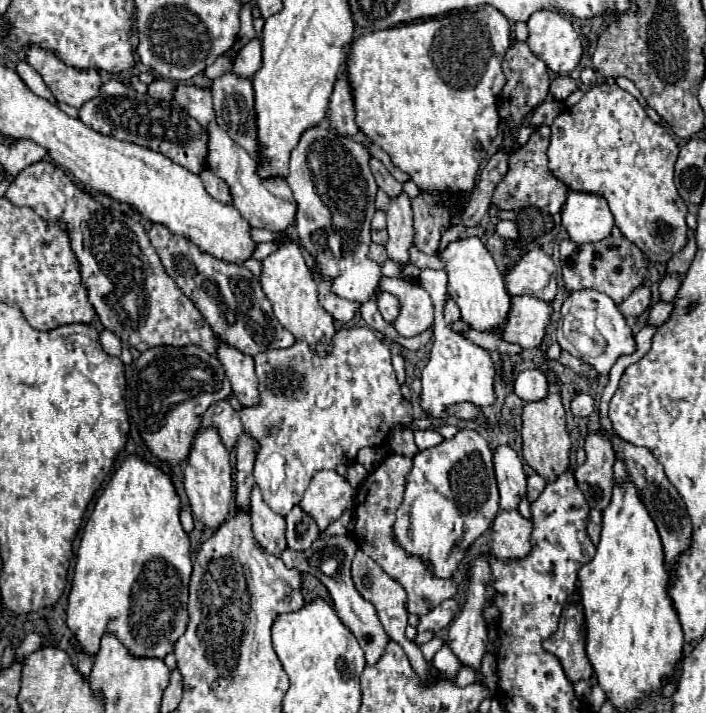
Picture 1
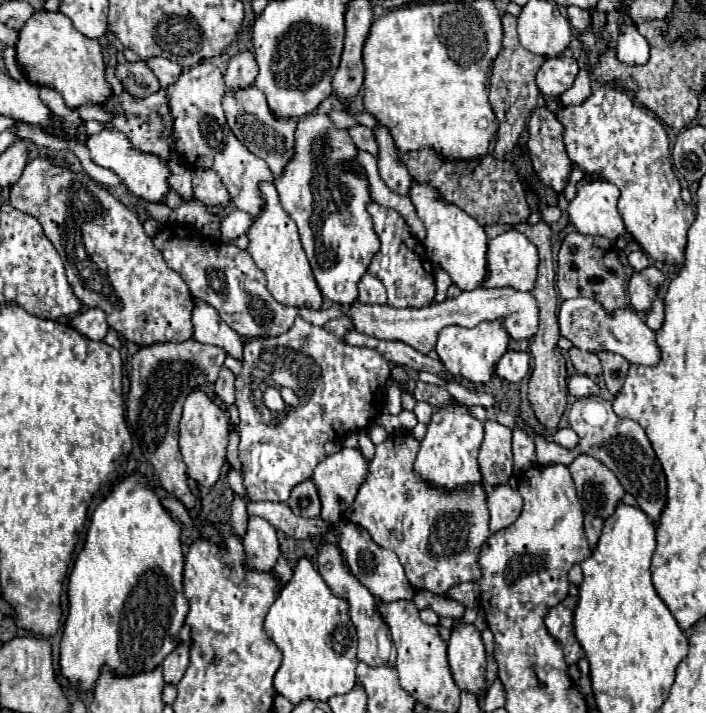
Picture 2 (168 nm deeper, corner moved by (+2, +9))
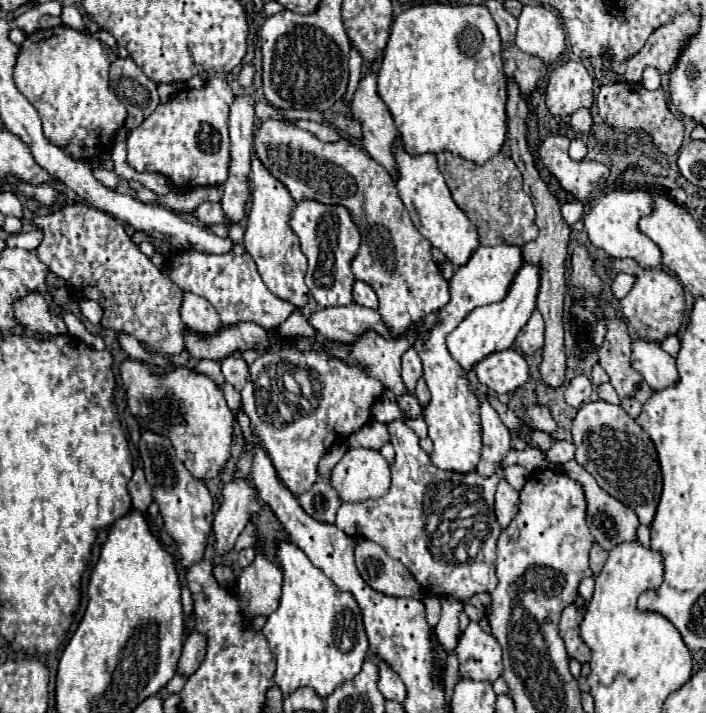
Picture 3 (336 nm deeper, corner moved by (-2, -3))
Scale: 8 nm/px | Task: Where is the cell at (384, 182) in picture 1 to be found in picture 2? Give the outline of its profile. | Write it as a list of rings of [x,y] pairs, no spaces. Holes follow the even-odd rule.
[[[359,125],[359,127],[349,129],[349,135],[351,135],[351,139],[355,141],[357,149],[367,151],[367,153],[371,153],[373,157],[377,157],[377,141],[373,141],[373,131],[371,131],[371,129],[367,129],[365,125]]]

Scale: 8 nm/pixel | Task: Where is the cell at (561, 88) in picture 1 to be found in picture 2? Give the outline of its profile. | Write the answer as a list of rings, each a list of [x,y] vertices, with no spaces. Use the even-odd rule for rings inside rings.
[[[561,55],[561,57],[547,59],[537,73],[537,87],[541,89],[543,95],[559,97],[573,85],[577,71],[579,65],[571,57]]]

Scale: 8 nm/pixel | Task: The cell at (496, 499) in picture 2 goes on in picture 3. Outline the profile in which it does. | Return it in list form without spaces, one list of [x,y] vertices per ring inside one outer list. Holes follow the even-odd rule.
[[[501,479],[495,493],[495,515],[503,529],[511,523],[517,509],[519,509],[519,491],[515,491],[505,479]]]

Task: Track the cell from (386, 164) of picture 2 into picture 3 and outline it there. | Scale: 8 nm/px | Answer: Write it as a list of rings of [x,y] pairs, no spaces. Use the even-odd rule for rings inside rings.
[[[375,59],[371,71],[359,81],[359,87],[357,87],[355,95],[353,95],[351,111],[353,111],[353,119],[361,123],[361,129],[363,129],[363,139],[361,139],[361,141],[363,141],[363,145],[365,145],[367,153],[369,153],[379,165],[383,165],[393,179],[397,179],[397,167],[395,167],[395,161],[393,161],[393,155],[391,155],[391,145],[393,145],[393,141],[395,141],[395,137],[397,137],[397,135],[395,135],[397,129],[395,129],[393,117],[391,117],[387,105],[383,103],[383,99],[381,99],[379,93],[377,93],[377,67],[379,67],[379,61],[381,61],[381,59]]]

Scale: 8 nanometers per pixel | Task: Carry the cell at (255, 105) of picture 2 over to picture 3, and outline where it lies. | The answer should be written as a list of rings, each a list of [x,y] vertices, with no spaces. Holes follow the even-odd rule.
[[[269,119],[255,131],[253,151],[289,189],[295,201],[305,201],[305,197],[309,197],[323,205],[345,205],[349,209],[363,235],[359,253],[351,261],[353,275],[369,283],[377,293],[377,311],[393,337],[401,337],[411,323],[439,311],[449,301],[449,287],[431,255],[431,243],[415,229],[409,213],[405,213],[389,173],[377,165],[365,149],[355,147],[349,139],[325,143],[305,129]]]

